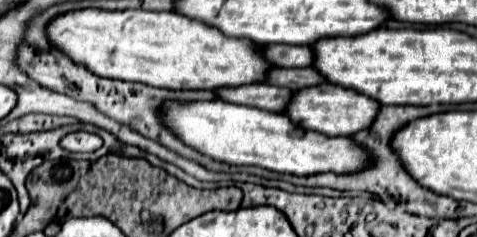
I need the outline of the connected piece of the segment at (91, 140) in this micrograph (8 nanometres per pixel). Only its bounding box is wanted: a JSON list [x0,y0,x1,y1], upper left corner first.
[61,131,103,151]

